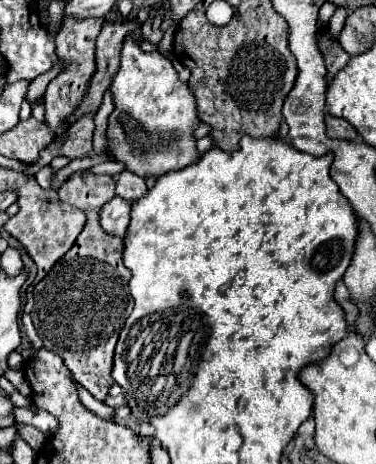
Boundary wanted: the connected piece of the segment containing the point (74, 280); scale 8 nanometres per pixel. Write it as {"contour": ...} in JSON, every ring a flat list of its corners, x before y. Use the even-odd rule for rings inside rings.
{"contour":[[81,170,67,178,57,192,63,202,85,212,87,224,75,246,35,286,31,320,43,346,59,354,65,364,69,364,75,380,87,388,95,400,103,402,115,384,111,378,115,344,133,308,133,296,127,286,131,272,123,264,123,240,107,234,99,224,103,204,115,196,115,180]]}

